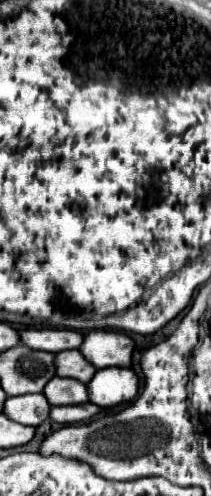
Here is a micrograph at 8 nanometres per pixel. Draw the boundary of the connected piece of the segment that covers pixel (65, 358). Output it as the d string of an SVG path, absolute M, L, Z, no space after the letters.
M64 350L56 356L56 374L62 378L76 378L88 384L94 372L96 368L82 356L80 350Z

